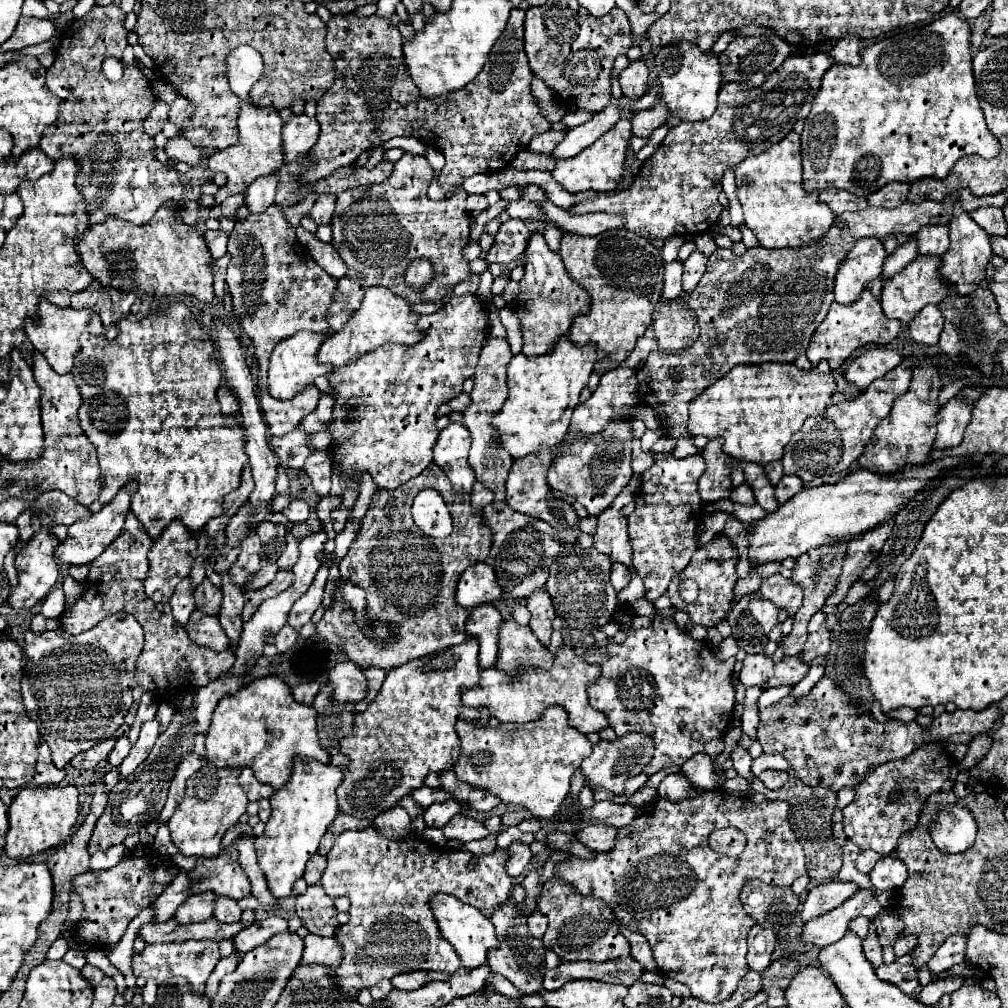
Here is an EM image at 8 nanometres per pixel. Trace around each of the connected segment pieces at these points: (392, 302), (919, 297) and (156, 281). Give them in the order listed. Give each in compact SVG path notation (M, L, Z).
M371 287L365 293L359 311L355 315L351 315L351 319L345 323L345 327L341 331L337 331L335 335L325 339L325 343L319 349L317 359L323 363L331 363L333 367L345 367L351 359L365 355L373 347L387 343L387 341L403 343L403 345L415 345L425 335L417 327L417 319L419 319L419 315L411 311L411 305L405 299L401 299L399 295L391 293L385 287Z
M918 255L903 271L899 271L893 277L885 279L883 281L883 291L881 291L883 313L889 319L897 319L897 321L909 323L925 305L941 303L947 297L949 287L939 277L939 263L941 263L939 257Z
M163 205L143 227L107 217L105 223L85 231L77 249L87 271L103 287L137 295L147 293L159 299L169 295L191 295L201 303L213 301L213 257L199 231L183 223L175 205Z

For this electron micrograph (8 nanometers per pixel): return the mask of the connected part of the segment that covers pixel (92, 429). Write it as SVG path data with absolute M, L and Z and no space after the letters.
M171 303L163 313L151 313L141 321L135 315L127 315L127 319L117 323L117 329L119 335L113 341L103 335L83 335L81 351L71 371L83 395L83 405L79 407L81 429L95 445L99 457L99 503L107 505L119 487L127 481L137 481L139 489L133 495L131 511L153 541L159 539L165 527L175 519L183 521L183 525L197 535L209 519L223 513L223 497L239 487L241 469L247 461L245 433L239 419L225 417L215 399L223 371L213 341L183 303Z

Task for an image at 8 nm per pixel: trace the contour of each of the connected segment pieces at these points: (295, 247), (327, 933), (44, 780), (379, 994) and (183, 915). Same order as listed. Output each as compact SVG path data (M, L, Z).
M235 195L221 203L223 215L235 219L235 229L229 233L227 245L227 253L231 255L231 263L227 267L227 289L231 293L235 313L241 317L241 327L255 347L255 357L259 363L259 403L263 409L263 417L269 425L271 435L285 435L299 427L299 421L317 407L321 391L311 385L301 395L295 395L295 399L281 401L271 397L267 375L273 347L299 329L321 333L329 327L327 307L331 305L331 295L335 293L337 281L313 261L305 247L299 245L295 227L289 225L281 207L271 205L265 213L249 213L245 219L239 219L237 209L241 205L241 195Z
M315 883L303 895L297 895L295 909L297 917L309 929L309 933L319 937L333 937L333 931L339 925L337 909L321 883Z
M43 741L39 745L39 761L35 767L35 774L33 776L33 784L37 787L41 785L57 785L61 783L65 777L65 771L57 769L51 761L51 755L49 755L49 747L47 743Z
M383 979L383 981L379 981L373 989L371 989L371 997L375 999L375 1001L381 1001L381 999L385 999L389 993L393 991L393 987L391 987L391 981L387 981L387 979Z
M211 891L191 895L175 913L175 919L179 923L193 923L193 921L203 921L213 917L213 905L215 905L215 895Z

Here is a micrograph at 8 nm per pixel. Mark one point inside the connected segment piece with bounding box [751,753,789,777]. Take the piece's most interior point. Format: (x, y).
(765, 761)

